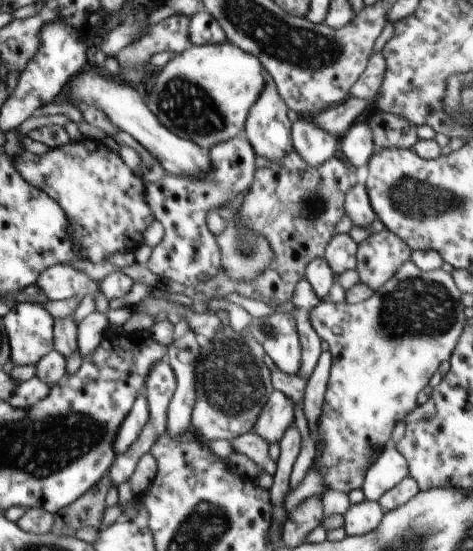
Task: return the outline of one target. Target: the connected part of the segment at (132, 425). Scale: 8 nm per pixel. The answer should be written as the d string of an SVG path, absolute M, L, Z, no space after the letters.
M143 386L139 389L137 399L131 411L125 416L113 440L113 451L116 455L124 454L139 437L143 426L147 423L150 411L148 408L147 391Z

